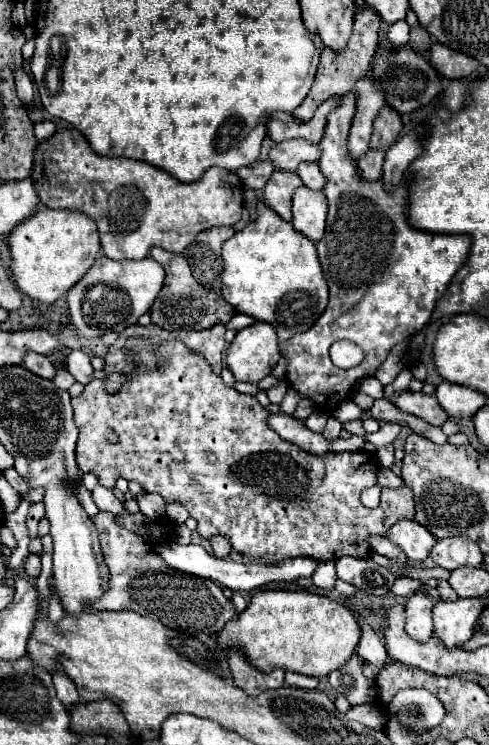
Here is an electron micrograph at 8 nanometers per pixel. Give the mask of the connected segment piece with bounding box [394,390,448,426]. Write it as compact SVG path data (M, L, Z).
M406 390L396 396L394 406L402 412L408 412L408 414L414 414L414 416L426 420L432 426L440 426L448 418L446 412L442 412L442 408L438 406L436 396L426 396L424 392Z

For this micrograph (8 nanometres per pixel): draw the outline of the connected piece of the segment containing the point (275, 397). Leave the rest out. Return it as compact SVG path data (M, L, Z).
M280 382L278 386L274 386L274 388L266 390L266 394L268 394L268 398L270 398L270 402L272 402L272 404L280 404L280 402L282 402L282 398L286 396L286 390L288 390L288 384L286 384L286 382Z

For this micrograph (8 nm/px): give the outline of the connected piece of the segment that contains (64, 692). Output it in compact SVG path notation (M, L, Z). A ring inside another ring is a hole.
M60 668L52 672L52 682L54 682L56 695L64 706L72 706L72 704L78 703L80 696L76 686Z

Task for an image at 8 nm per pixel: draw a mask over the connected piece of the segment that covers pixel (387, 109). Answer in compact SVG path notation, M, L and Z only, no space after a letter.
M384 104L382 110L378 112L378 118L374 120L374 130L372 130L370 146L372 148L376 148L376 146L382 146L382 148L392 146L394 140L398 138L400 130L402 130L400 114L392 106Z

